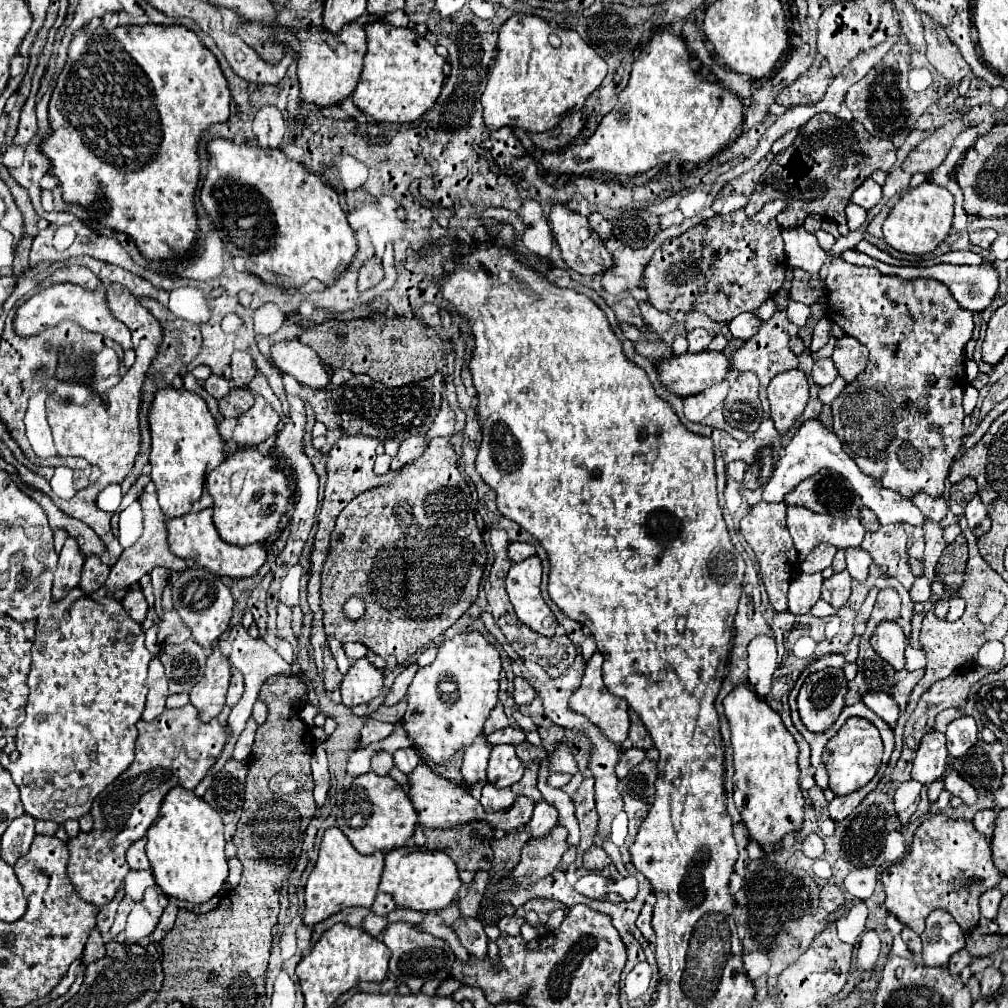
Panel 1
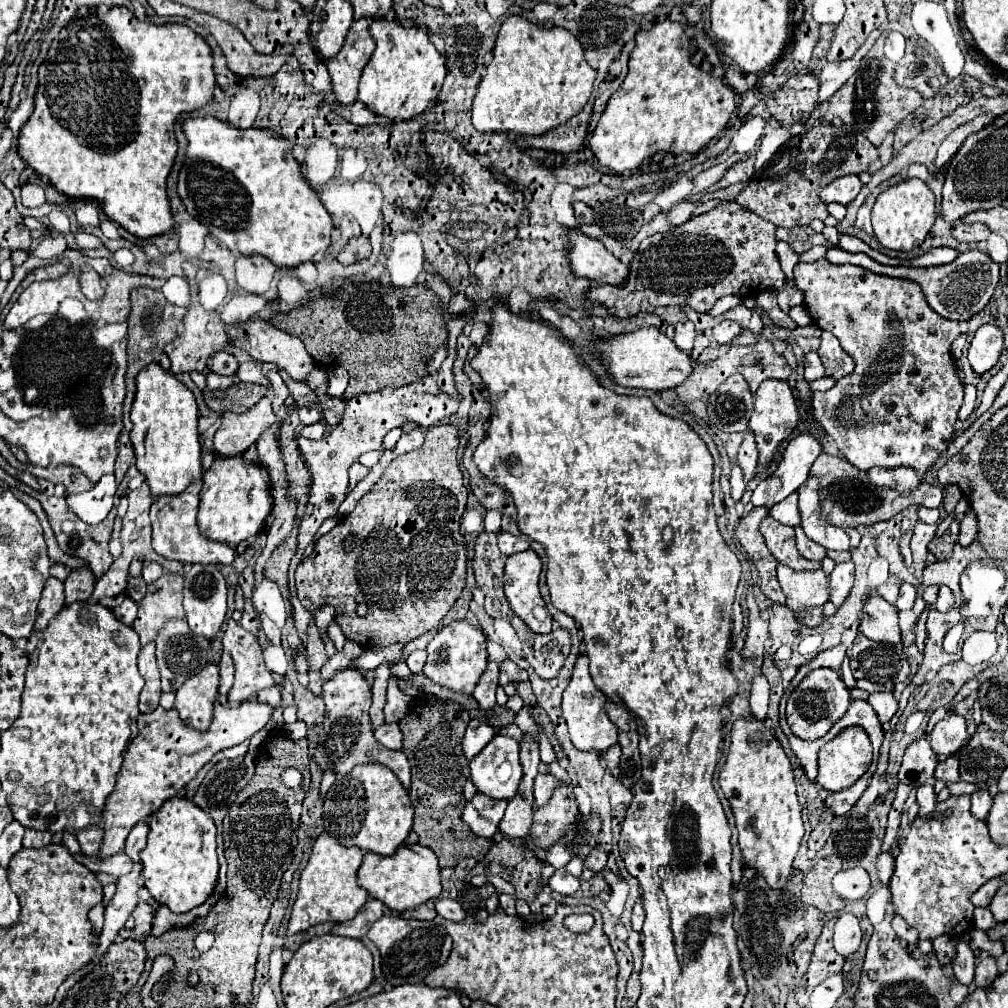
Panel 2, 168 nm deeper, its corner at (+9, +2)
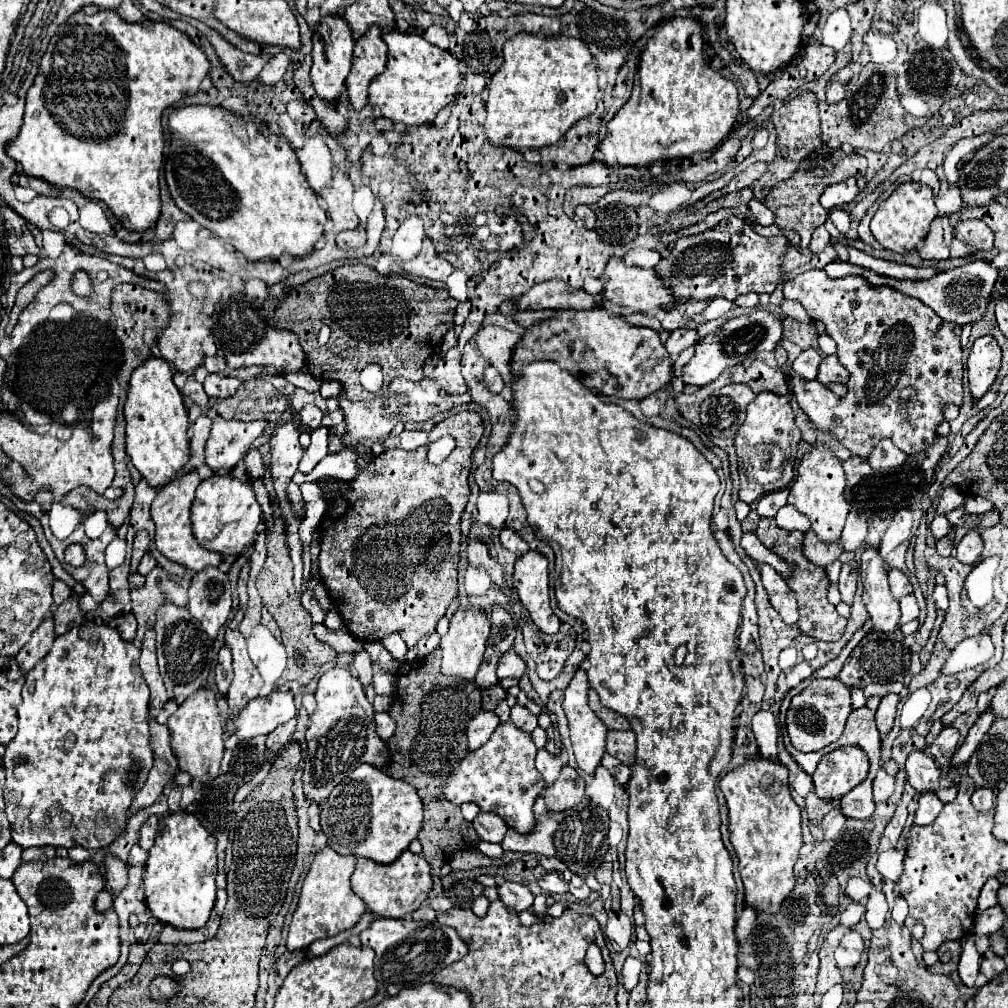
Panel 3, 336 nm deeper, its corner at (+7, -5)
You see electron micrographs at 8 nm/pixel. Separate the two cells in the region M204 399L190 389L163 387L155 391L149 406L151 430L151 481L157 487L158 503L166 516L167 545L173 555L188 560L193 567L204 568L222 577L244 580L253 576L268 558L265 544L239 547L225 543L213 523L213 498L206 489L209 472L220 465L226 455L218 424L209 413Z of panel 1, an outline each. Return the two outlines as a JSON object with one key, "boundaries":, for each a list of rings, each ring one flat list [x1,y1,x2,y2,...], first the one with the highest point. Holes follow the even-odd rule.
{"boundaries":[[[170,386,155,391,149,406,149,476,157,487,158,503,166,518,198,513,212,507,213,498,206,489,206,478,226,459,226,455,223,453,224,439,219,435,218,424,205,403,198,393,190,389]],[[212,507,198,513,187,513,181,517,166,518,165,520,167,545,173,555,188,560,193,567,204,568,222,577,244,580,253,576,268,558,265,544,256,543,239,547,225,543,213,523]]]}

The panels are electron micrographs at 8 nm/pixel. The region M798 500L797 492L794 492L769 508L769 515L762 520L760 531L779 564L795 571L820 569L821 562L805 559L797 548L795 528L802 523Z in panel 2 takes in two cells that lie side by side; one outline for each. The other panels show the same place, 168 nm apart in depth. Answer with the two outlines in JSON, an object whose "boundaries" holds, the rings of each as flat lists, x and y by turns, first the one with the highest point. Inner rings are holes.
{"boundaries":[[[797,492,788,495,786,499,780,501,780,503,774,505,772,508,769,508,770,516,772,516,775,521,779,521,779,523,792,528,801,526,802,520,798,500]],[[769,514,762,520,760,531,770,553,779,564,786,565,795,571,821,568,821,562,809,561,799,553,795,541,795,528,775,521]]]}

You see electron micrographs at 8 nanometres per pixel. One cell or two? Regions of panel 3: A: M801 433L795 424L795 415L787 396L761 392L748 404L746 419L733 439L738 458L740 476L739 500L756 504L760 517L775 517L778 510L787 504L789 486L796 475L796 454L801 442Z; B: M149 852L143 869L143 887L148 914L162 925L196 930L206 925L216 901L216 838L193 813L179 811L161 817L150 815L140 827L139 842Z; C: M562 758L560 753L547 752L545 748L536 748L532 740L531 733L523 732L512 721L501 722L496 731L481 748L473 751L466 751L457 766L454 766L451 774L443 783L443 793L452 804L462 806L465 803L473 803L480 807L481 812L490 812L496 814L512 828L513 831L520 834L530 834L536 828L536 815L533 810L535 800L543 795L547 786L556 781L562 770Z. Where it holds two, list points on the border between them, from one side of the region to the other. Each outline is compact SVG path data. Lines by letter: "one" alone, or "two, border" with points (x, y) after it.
A: two, border (788, 487), (765, 493), (758, 500)
B: two, border (159, 817), (156, 835), (149, 851)
C: two, border (539, 749), (536, 752), (534, 764), (546, 786)

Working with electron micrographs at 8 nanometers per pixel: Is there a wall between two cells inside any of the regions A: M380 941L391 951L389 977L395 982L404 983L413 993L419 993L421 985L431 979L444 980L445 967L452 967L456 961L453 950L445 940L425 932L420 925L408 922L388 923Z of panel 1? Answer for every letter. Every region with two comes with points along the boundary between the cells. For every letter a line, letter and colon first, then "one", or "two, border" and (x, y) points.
A: one

